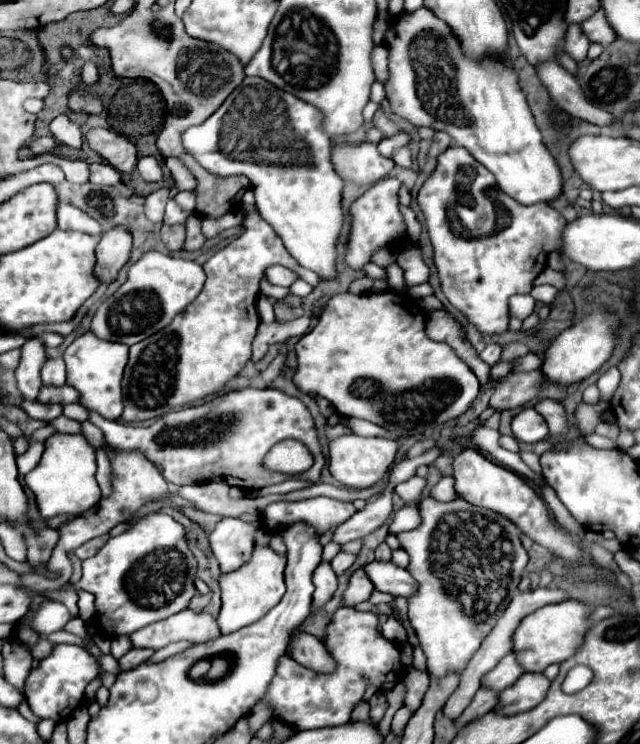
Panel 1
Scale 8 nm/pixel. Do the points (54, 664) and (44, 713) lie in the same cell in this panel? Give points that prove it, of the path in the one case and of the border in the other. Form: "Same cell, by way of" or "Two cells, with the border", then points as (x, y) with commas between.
Same cell, by way of (60, 674), (51, 695), (47, 711)

